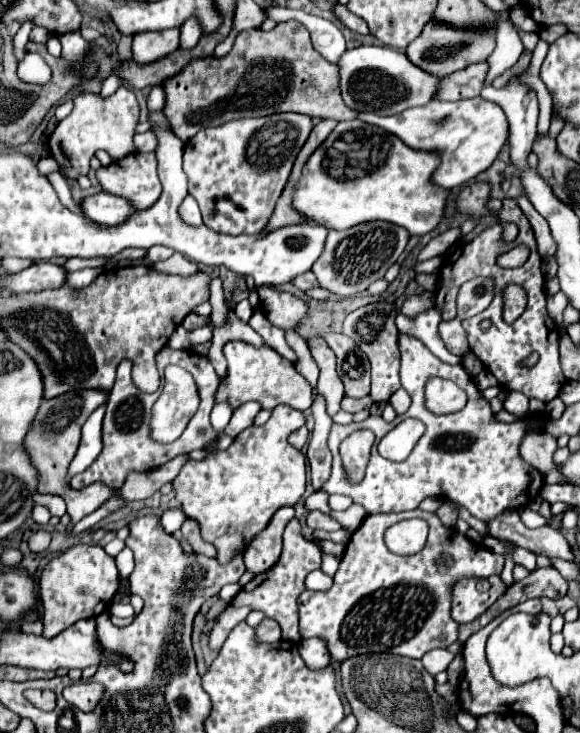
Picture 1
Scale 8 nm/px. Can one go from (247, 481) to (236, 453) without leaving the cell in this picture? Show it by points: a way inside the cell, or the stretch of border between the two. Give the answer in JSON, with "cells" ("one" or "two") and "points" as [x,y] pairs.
{"cells":"one","points":[[239,470]]}

